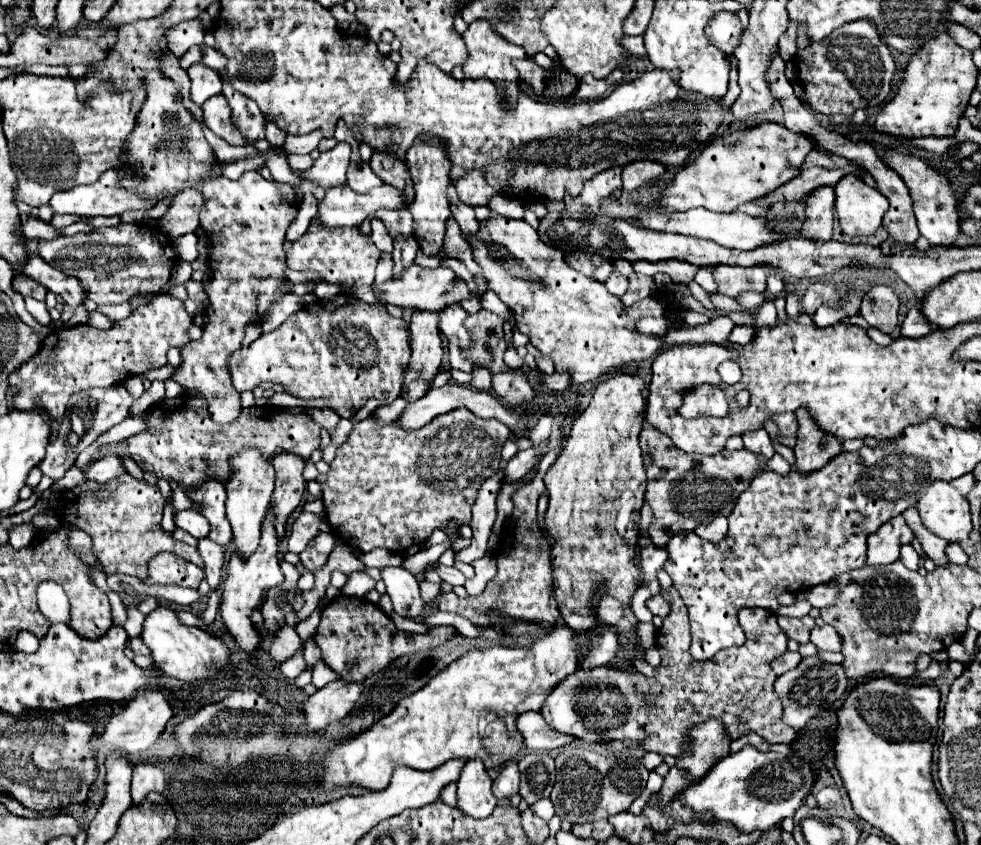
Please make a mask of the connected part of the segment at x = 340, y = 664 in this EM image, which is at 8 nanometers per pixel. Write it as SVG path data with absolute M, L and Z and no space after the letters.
M341 594L323 608L321 622L313 640L321 650L321 660L331 670L335 670L343 682L351 684L351 682L363 682L365 678L373 676L375 672L389 666L393 660L401 656L437 650L455 634L457 630L453 626L431 628L429 632L423 632L423 634L399 632L393 620L379 606L363 598L349 598Z

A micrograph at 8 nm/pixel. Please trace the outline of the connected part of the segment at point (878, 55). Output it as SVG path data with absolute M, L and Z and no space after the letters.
M873 20L843 24L821 42L811 42L809 48L797 52L797 64L807 104L819 114L853 114L859 108L883 104L891 92L891 78L895 74L893 56L879 38Z

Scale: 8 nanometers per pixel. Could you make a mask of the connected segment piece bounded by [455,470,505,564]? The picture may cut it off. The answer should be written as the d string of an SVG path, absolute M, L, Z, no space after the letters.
M503 470L495 472L495 476L487 478L481 488L479 488L479 494L477 494L477 500L473 504L473 518L471 518L471 524L473 524L473 540L471 540L471 546L457 552L457 560L461 562L467 562L471 564L473 560L477 558L483 558L485 556L485 550L487 550L487 538L491 534L491 528L493 528L493 522L495 522L495 498L497 498L497 492L499 488L503 486Z

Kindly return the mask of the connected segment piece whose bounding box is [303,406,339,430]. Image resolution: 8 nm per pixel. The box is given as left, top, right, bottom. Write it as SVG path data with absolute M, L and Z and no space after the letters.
M303 406L305 414L309 414L321 428L335 428L339 422L339 416L335 412L331 412L331 408L313 408L313 406Z

